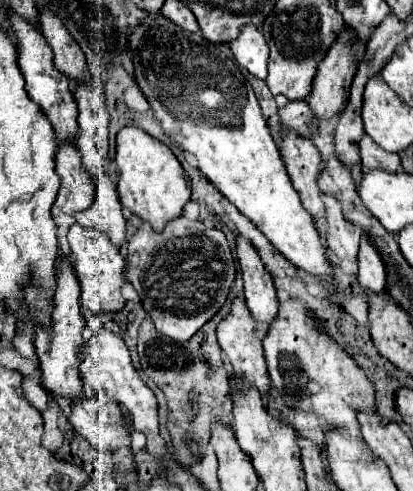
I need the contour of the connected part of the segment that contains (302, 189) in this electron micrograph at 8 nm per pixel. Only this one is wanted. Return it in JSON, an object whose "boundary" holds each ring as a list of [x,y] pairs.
{"boundary":[[[283,130],[283,152],[281,158],[287,166],[289,178],[295,190],[301,196],[305,210],[317,218],[325,218],[325,204],[321,200],[321,190],[317,186],[319,174],[325,170],[325,160],[317,152],[315,144],[309,138],[293,134],[291,130]]]}

